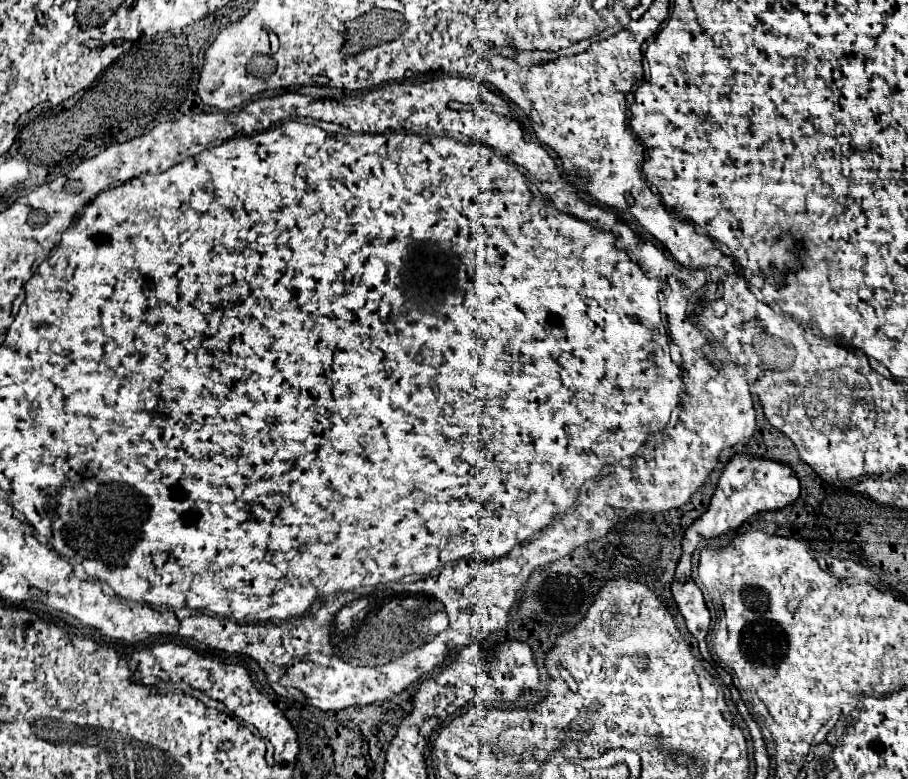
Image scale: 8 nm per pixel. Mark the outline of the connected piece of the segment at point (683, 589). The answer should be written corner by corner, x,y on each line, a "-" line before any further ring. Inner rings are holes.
681,556
673,580
673,598
679,606
679,612
683,614
689,632
697,638
701,656
708,662
711,660
711,654
706,643
707,628
709,628
709,610
705,606
703,594
697,588
697,584
691,578
691,556
-
689,560
689,564
687,564

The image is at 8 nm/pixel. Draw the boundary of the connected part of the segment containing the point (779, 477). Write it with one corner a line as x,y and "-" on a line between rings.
735,454
719,478
717,490
711,498
707,512
685,530
687,534
685,542
707,544
713,538
721,538
729,530
739,528
747,518
751,518
757,512
779,510
793,504
797,496
799,496
799,480
787,464
749,454

